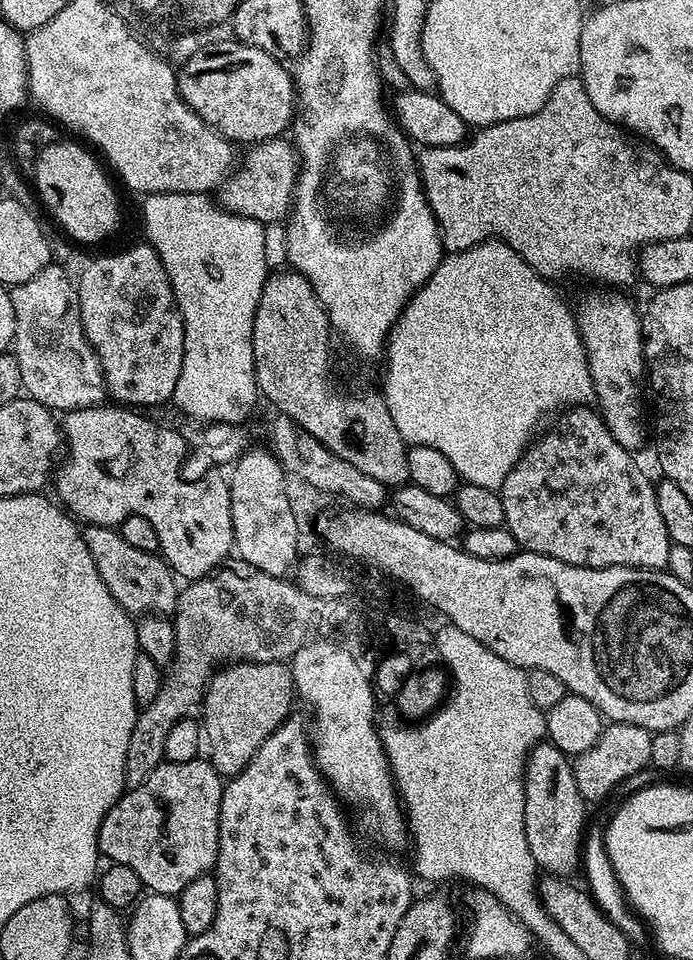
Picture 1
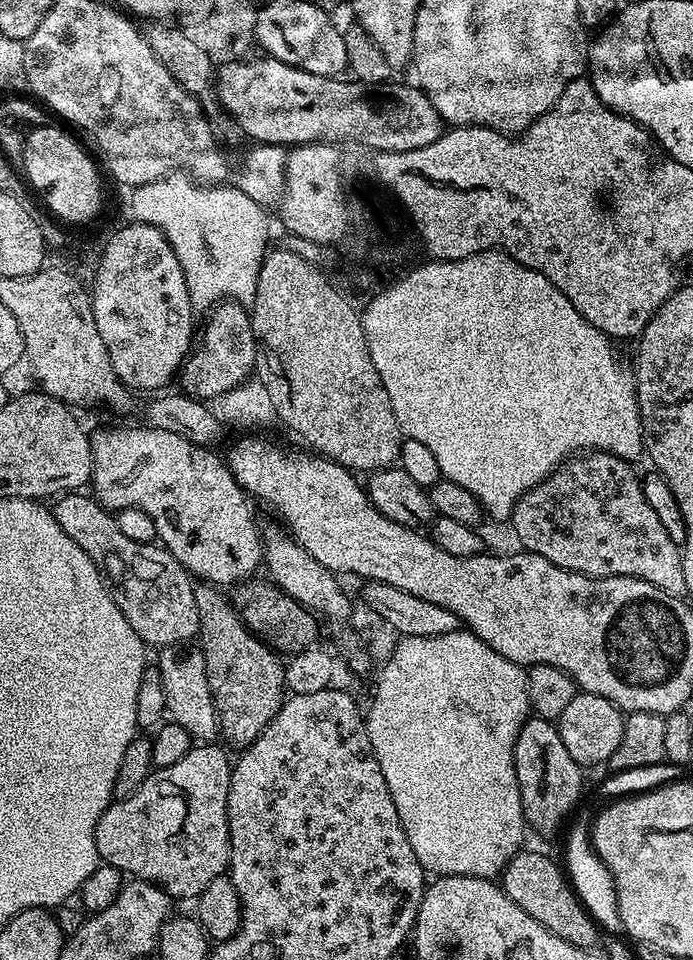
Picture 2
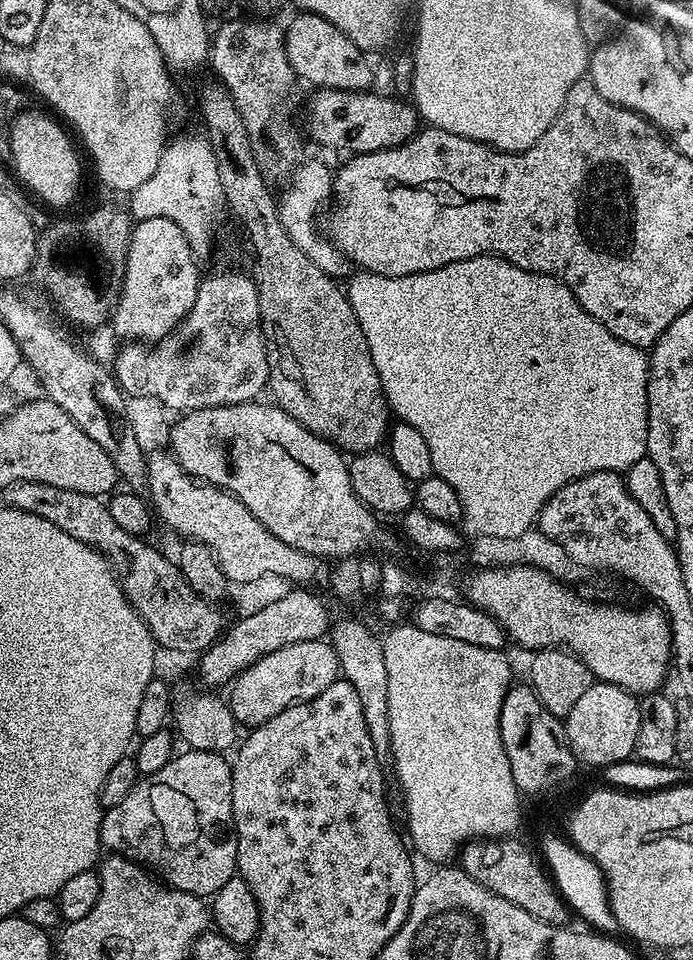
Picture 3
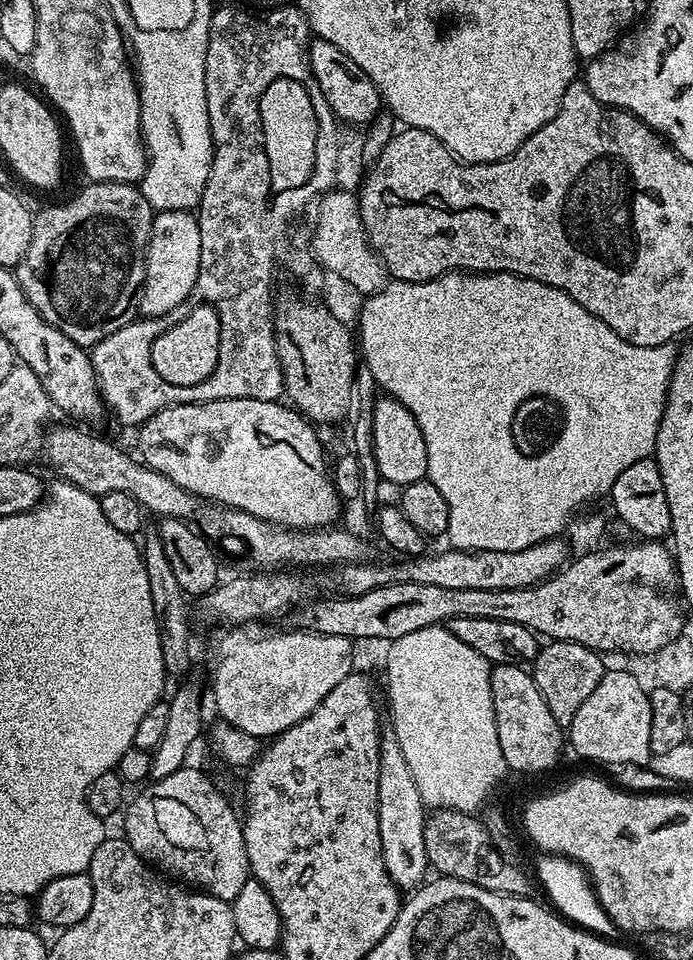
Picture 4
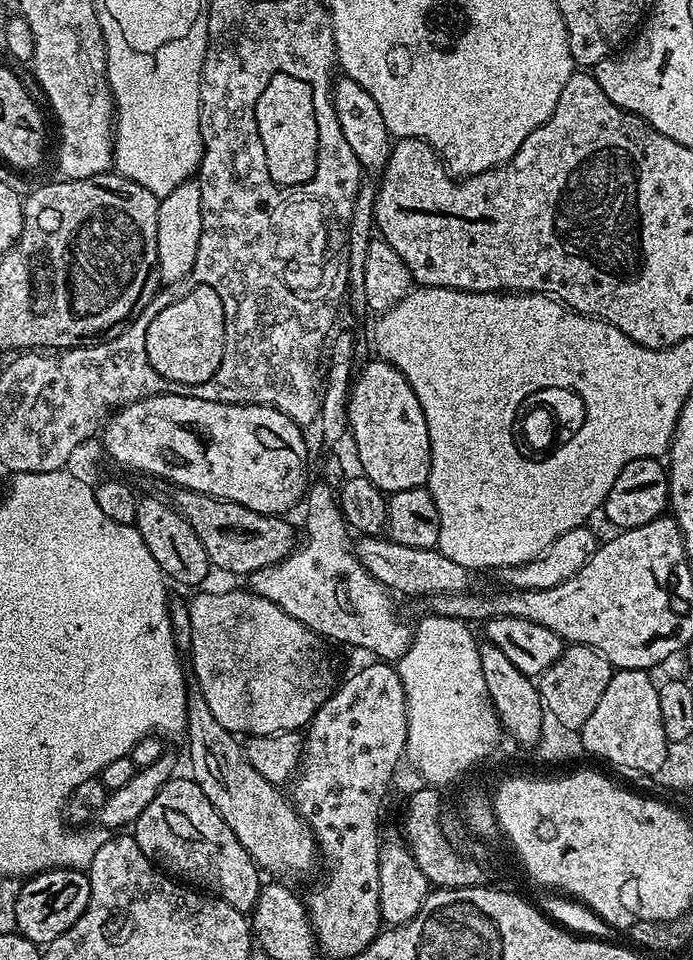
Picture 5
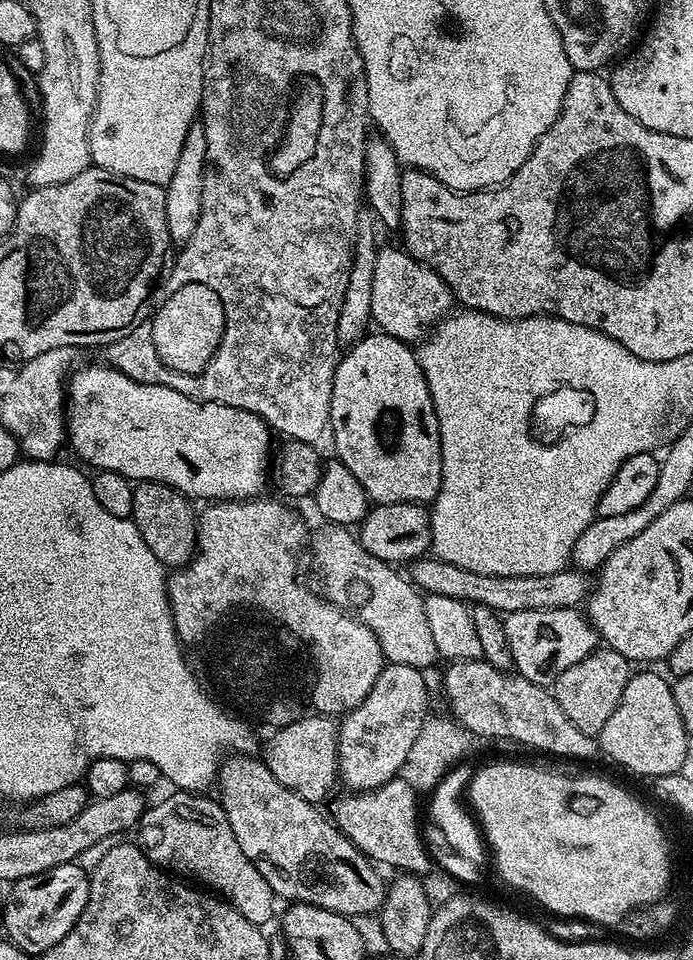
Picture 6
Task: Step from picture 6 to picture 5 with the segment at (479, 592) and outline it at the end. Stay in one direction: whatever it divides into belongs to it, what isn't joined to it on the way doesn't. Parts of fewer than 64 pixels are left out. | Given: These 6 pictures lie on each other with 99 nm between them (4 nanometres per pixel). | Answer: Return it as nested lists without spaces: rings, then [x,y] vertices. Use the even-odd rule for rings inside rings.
[[[360,536],[355,541],[354,551],[358,562],[366,566],[366,570],[393,593],[401,592],[404,596],[437,596],[438,594],[462,594],[473,591],[477,573],[466,566],[458,566],[451,558],[446,558],[440,549],[415,548],[402,546],[398,542],[384,536]]]

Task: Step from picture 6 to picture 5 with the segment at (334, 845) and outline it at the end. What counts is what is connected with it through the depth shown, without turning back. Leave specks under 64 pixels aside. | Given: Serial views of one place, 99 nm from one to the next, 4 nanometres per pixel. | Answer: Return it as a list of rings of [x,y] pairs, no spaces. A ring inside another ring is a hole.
[[[193,674],[187,675],[185,680],[188,727],[184,736],[188,738],[191,779],[222,815],[222,820],[251,854],[258,868],[276,875],[273,876],[276,878],[300,876],[310,871],[316,860],[318,862],[318,845],[311,825],[305,823],[277,785],[266,781],[258,770],[250,766],[239,739],[223,728],[212,715]]]

